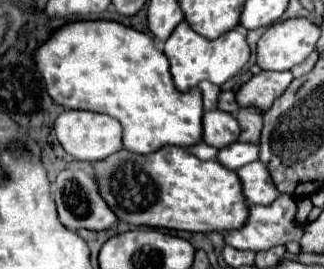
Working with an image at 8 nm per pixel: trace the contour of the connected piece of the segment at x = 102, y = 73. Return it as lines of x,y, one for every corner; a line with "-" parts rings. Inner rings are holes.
89,20
59,28
35,54
49,96
71,110
107,114
123,126
123,146
129,152
157,152
165,144
189,148
201,142
201,90
179,92
173,86
167,56
155,48
149,34
117,22
-
91,54
97,60
97,82
91,82

